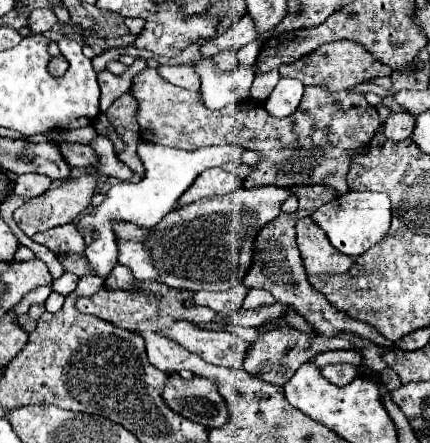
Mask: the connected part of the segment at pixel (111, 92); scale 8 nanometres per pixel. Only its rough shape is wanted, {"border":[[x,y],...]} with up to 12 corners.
{"border":[[137,58],[121,76],[97,74],[101,110],[129,90],[147,62]]}

